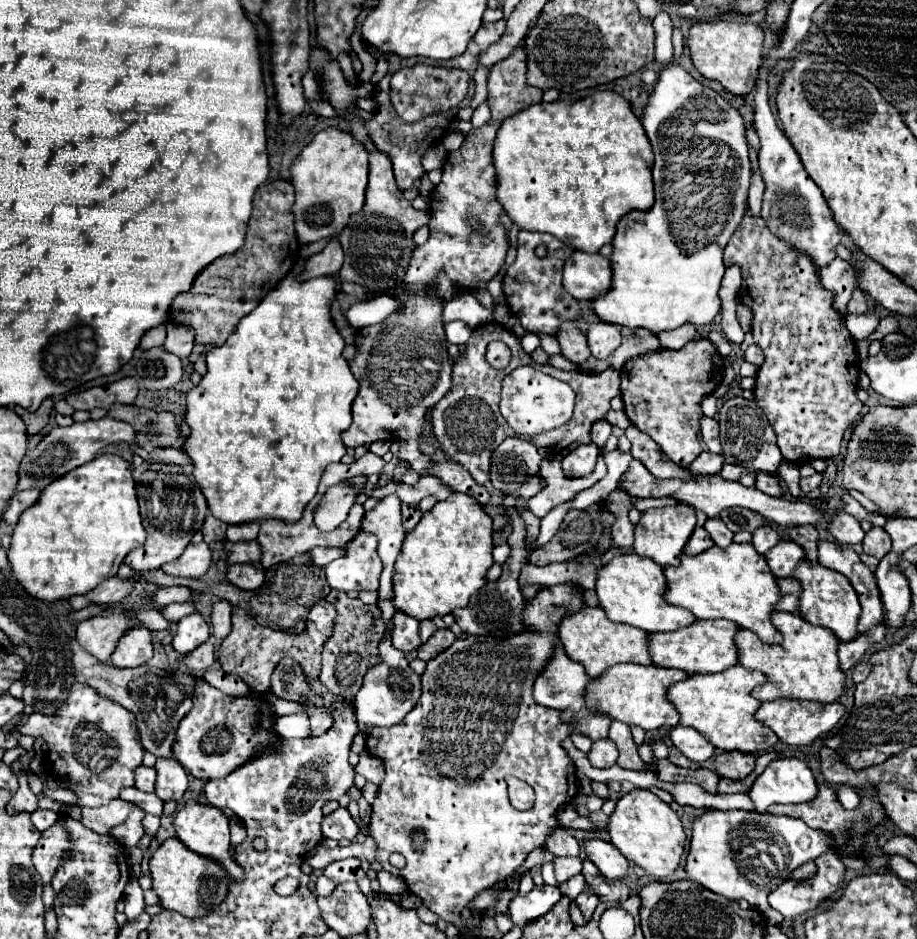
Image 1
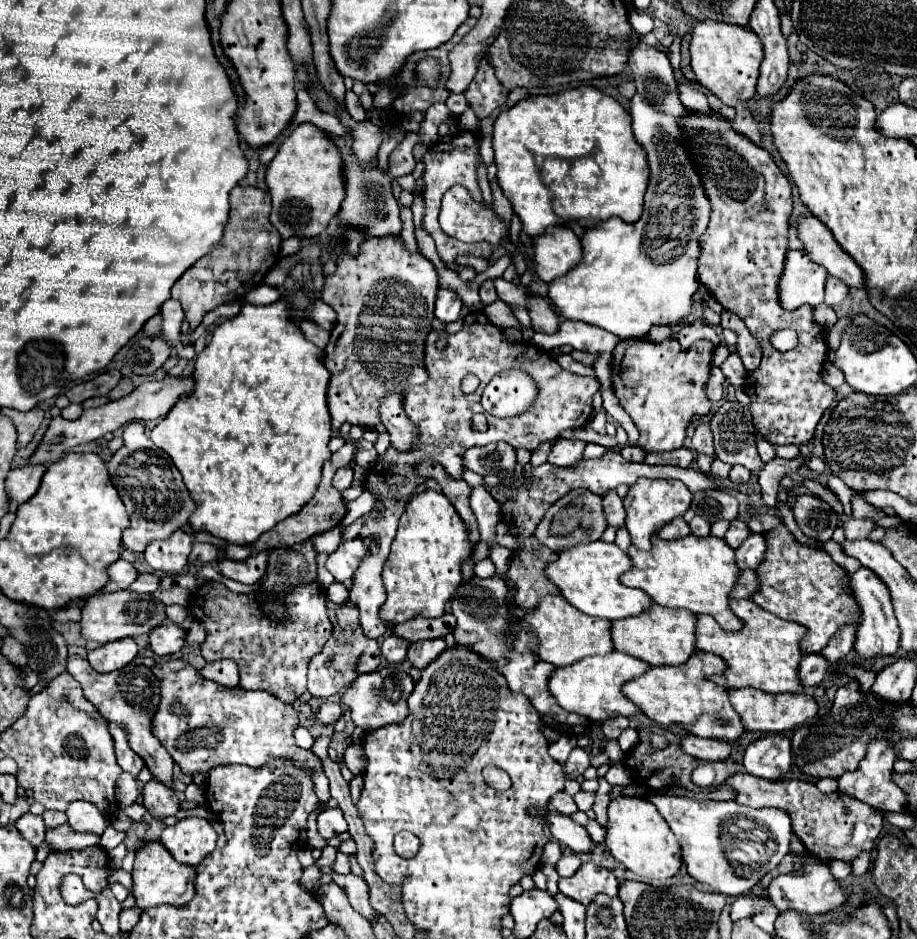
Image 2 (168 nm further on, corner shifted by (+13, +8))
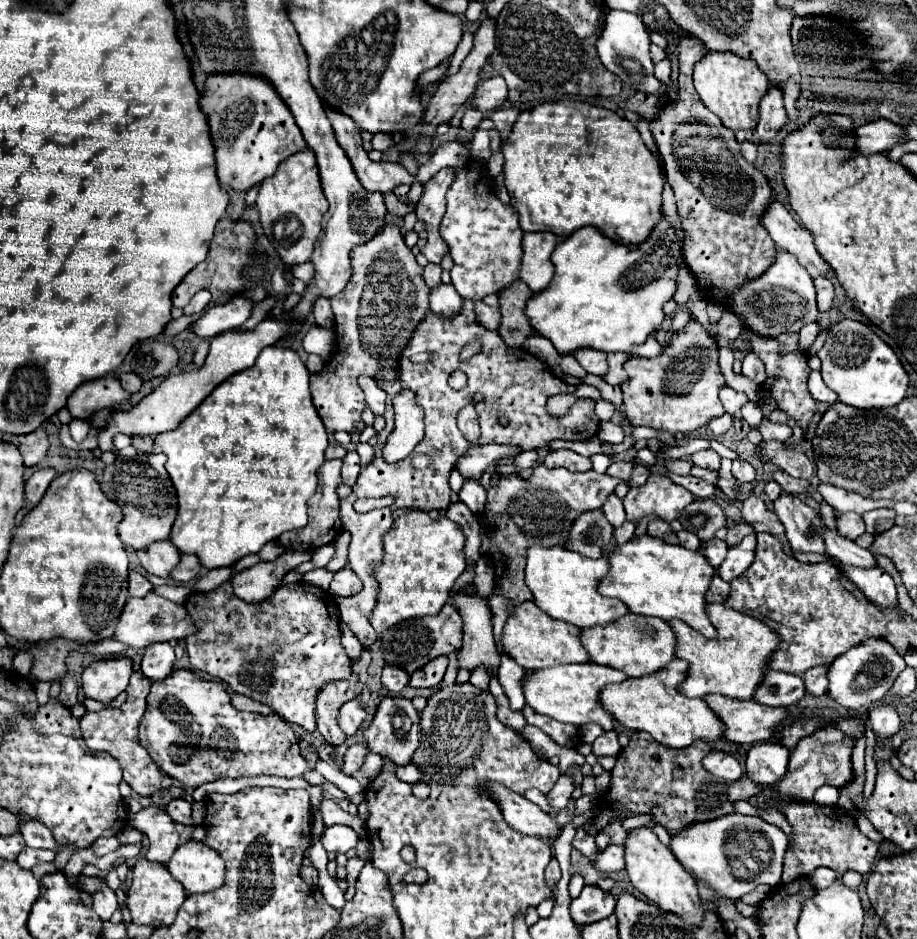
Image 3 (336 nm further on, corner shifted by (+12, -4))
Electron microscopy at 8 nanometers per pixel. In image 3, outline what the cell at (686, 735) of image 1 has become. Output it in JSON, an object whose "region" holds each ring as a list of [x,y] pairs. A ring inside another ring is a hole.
{"region":[[[711,752],[703,758],[703,766],[707,768],[707,772],[711,772],[713,776],[733,782],[739,780],[743,776],[743,768],[737,762],[737,758],[733,758],[727,752]]]}

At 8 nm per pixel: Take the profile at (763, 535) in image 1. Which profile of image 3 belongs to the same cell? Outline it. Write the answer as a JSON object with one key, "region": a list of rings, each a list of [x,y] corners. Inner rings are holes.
{"region":[[[713,538],[713,540],[707,540],[707,542],[703,542],[701,546],[699,546],[699,550],[701,550],[701,554],[709,560],[709,564],[713,566],[713,568],[717,568],[723,560],[725,560],[725,556],[727,556],[727,544],[723,542],[723,540],[717,540],[717,538]]]}

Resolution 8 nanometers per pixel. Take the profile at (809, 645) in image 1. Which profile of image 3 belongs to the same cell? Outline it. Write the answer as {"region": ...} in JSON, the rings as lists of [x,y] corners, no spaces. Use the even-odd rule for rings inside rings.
{"region":[[[707,604],[705,608],[709,610],[709,620],[717,628],[715,640],[701,636],[697,630],[689,628],[681,620],[669,622],[673,634],[677,636],[675,656],[689,664],[689,674],[685,676],[679,692],[697,698],[703,698],[707,694],[723,694],[729,698],[751,700],[751,694],[757,690],[757,684],[761,680],[761,674],[767,670],[769,656],[779,646],[779,638],[769,626],[765,626],[757,618],[731,610],[725,604]]]}

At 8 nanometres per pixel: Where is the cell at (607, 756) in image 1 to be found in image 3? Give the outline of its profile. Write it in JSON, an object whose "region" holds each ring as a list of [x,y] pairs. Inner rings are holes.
{"region":[[[577,766],[569,768],[569,772],[557,780],[557,784],[553,786],[553,792],[549,792],[549,796],[547,796],[547,802],[549,802],[549,806],[551,806],[549,814],[557,814],[559,810],[567,808],[567,804],[569,804],[569,800],[571,800],[571,792],[573,792],[573,788],[575,788],[575,786],[573,786],[573,778],[571,778],[575,770],[577,770]]]}

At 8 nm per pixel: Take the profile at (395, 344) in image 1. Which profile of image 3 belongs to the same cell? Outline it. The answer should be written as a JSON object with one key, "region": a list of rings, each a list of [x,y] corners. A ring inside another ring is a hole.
{"region":[[[385,224],[385,228],[381,228],[381,232],[373,236],[373,240],[353,248],[351,262],[353,262],[353,276],[349,284],[345,286],[343,292],[339,292],[331,300],[331,306],[335,312],[337,352],[329,362],[325,362],[319,374],[311,374],[311,398],[329,432],[363,430],[365,424],[361,420],[361,412],[365,408],[365,400],[363,400],[361,388],[357,386],[357,376],[359,374],[367,374],[367,376],[383,374],[385,378],[393,380],[397,376],[393,368],[393,364],[397,364],[397,356],[399,356],[397,352],[405,348],[405,344],[409,342],[409,336],[413,334],[417,324],[425,318],[427,308],[429,308],[431,288],[425,284],[421,276],[423,268],[417,264],[413,252],[405,246],[403,236],[397,226]]]}

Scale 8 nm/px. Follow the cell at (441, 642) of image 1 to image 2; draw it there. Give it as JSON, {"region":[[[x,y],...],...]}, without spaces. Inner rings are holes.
{"region":[[[444,638],[418,640],[416,644],[410,644],[410,648],[408,648],[408,660],[410,660],[412,666],[424,668],[424,666],[428,666],[444,648],[446,648]]]}

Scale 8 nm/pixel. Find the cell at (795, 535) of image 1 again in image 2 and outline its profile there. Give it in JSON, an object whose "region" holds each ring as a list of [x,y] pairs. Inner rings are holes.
{"region":[[[756,514],[748,522],[750,530],[752,532],[760,532],[760,534],[766,534],[770,528],[776,528],[780,524],[782,524],[782,518],[778,514]]]}

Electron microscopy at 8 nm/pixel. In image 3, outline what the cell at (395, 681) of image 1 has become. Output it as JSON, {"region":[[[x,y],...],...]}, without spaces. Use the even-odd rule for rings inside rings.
{"region":[[[383,698],[371,726],[365,730],[365,740],[371,748],[371,752],[375,752],[387,760],[393,760],[393,764],[397,764],[397,766],[407,766],[413,758],[413,752],[417,750],[417,746],[421,742],[419,712],[413,708],[411,700]]]}

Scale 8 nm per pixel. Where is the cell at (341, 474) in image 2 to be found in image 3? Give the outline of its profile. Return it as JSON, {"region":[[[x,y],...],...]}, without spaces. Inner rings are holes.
{"region":[[[349,450],[343,458],[343,482],[353,486],[357,476],[359,476],[359,468],[361,468],[361,460],[359,454],[355,450]]]}

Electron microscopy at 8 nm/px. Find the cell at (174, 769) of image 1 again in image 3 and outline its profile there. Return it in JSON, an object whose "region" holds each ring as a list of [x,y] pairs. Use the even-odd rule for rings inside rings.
{"region":[[[157,806],[141,808],[141,812],[133,814],[131,824],[133,828],[147,834],[151,842],[145,858],[149,862],[157,862],[165,866],[179,846],[179,834],[175,830],[173,820],[167,816],[167,812]]]}

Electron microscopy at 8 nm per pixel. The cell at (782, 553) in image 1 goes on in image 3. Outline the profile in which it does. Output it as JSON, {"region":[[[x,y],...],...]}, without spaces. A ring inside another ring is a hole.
{"region":[[[749,534],[737,546],[729,548],[727,558],[719,566],[719,576],[725,582],[731,582],[733,578],[741,576],[741,572],[745,572],[745,568],[751,566],[753,558],[755,558],[755,534]]]}

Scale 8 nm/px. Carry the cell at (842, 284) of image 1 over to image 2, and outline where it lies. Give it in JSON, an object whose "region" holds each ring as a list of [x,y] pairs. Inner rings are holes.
{"region":[[[790,250],[780,280],[780,304],[786,310],[796,310],[802,304],[818,306],[824,300],[826,278],[828,272],[808,260],[804,250]]]}

